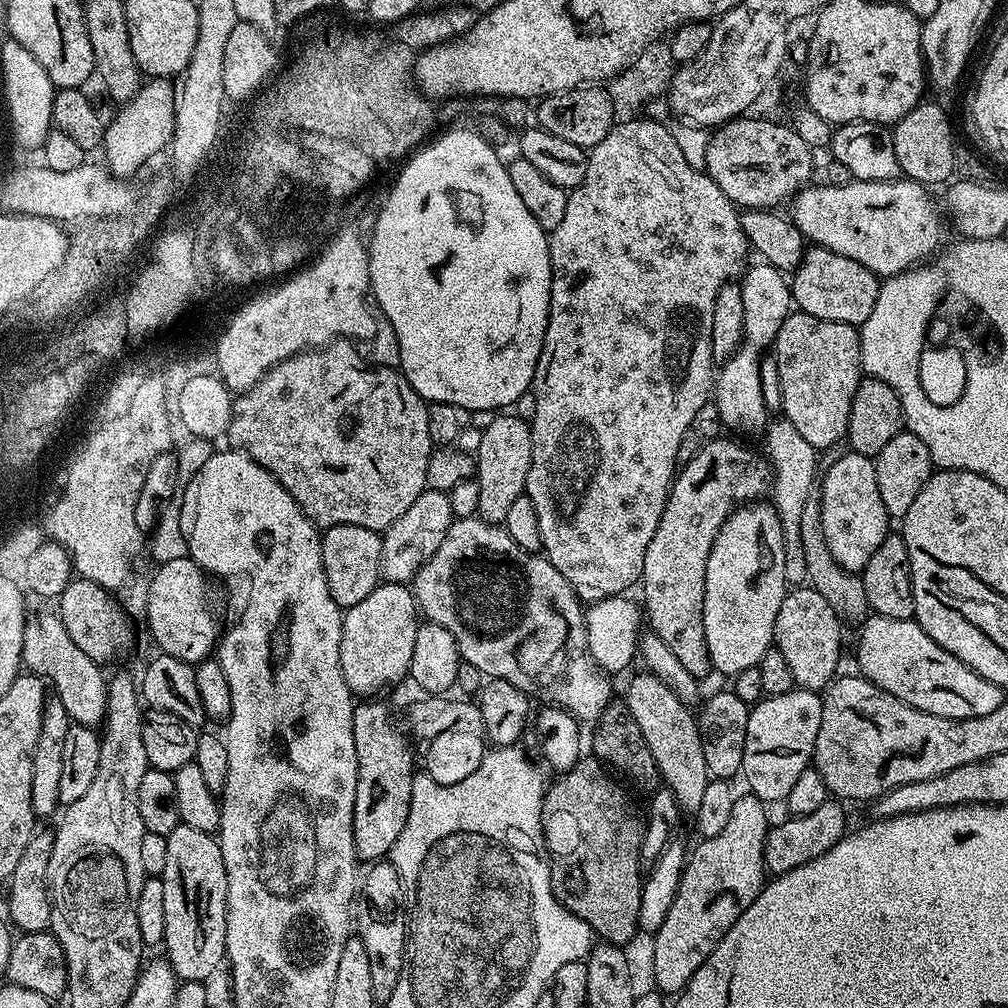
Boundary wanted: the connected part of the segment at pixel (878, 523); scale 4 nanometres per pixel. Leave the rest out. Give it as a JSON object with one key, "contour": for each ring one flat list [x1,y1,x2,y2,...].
{"contour":[[845,451,845,456,840,456,828,468,828,473,823,473,818,484,818,499,822,506,822,526,824,537,828,543,830,554,847,572,863,573,866,562,874,555,874,550,882,546,882,542,890,534,890,517,886,506,882,506,882,494,878,494,878,478,876,466,871,456,863,456,861,452]]}

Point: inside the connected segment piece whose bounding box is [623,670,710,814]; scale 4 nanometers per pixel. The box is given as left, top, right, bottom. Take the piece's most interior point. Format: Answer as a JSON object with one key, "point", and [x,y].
{"point":[672,734]}

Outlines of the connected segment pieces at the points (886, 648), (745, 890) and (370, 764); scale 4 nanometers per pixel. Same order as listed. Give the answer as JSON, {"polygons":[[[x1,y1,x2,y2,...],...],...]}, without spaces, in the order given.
{"polygons":[[[872,614,859,628,860,641,856,644,859,675,926,714,938,714,947,720,973,720,994,714,1006,699,1005,689,994,686,994,682,970,670,966,662,954,658,950,650,938,646,915,619,899,620]],[[751,794,741,795,734,802,734,810,730,810,730,818,722,829,722,834,701,839,696,849,691,849,687,857,684,873,674,898,674,906,670,906,670,914,666,914,666,922,651,937,652,940,652,976,656,979,655,987,661,993,679,994,690,982,690,978,710,958,710,954,722,942,726,930,738,922,738,918,754,902,766,883,764,864,764,840,770,829,770,821,764,813,765,801]],[[376,702,357,703,352,710,354,746,358,758,358,786,354,798,354,850,360,862,383,861,391,853,394,842,398,842,398,834,402,834,406,826,406,814,410,814,410,790,414,775,414,752,409,737,396,729,392,712,386,705,372,703]]]}

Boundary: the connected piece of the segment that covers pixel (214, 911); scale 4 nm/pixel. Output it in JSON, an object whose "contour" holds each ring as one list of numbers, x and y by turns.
{"contour":[[180,824,174,831,168,835,168,841,166,842,166,870,162,877,164,881,165,890,163,891,163,905,165,907,165,932,162,941,162,948,165,948,166,959,168,965,170,965,174,971,176,971,177,977,181,981,185,980,199,980,201,982,207,981,207,976,212,976,219,970,220,964,225,963,226,953,228,947,226,946,226,914,228,913,228,887,226,886,226,870,224,869,224,863,222,862,222,850,215,835,203,832,202,830,194,830,194,826,186,826]]}

